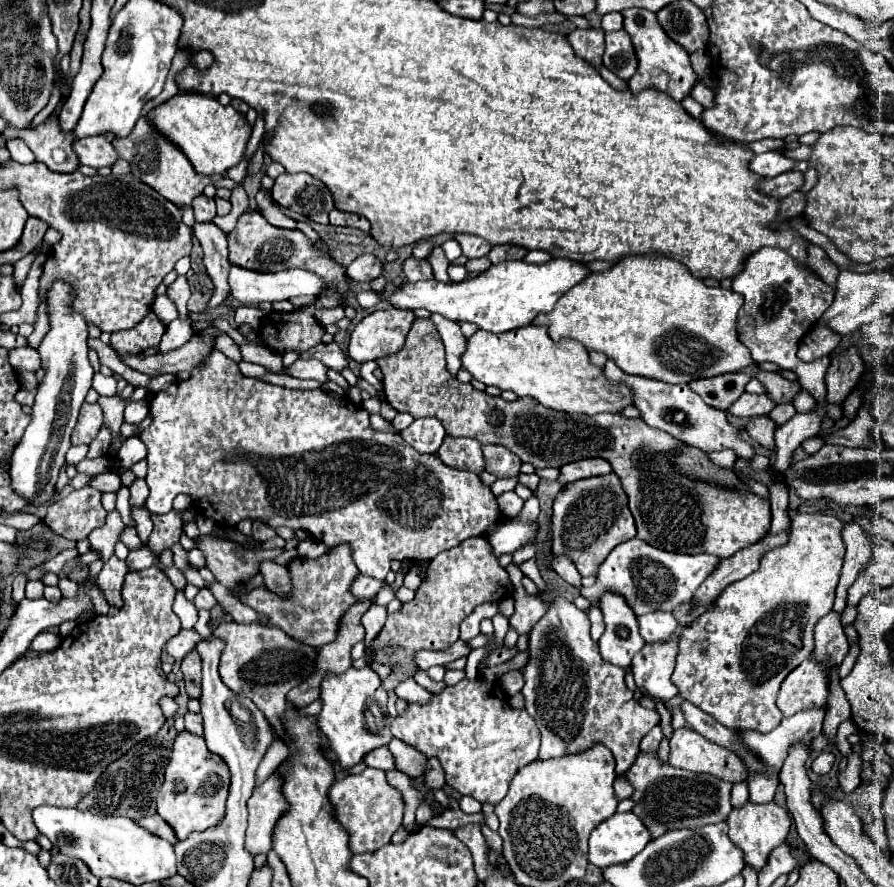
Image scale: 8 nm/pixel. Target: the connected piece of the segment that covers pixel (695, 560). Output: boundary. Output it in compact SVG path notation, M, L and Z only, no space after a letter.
M639 538L627 540L619 544L611 554L605 558L597 572L597 582L591 588L581 586L579 592L589 598L589 620L591 620L591 638L597 642L603 634L603 614L597 606L597 598L603 592L617 592L627 598L627 604L633 608L635 614L645 614L653 610L665 610L671 612L675 606L679 606L683 600L691 600L695 594L695 588L719 566L719 558L711 554L675 554L659 550Z

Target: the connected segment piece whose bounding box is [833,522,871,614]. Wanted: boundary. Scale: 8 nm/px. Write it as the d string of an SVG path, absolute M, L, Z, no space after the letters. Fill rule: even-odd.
M853 522L847 524L847 528L843 530L843 542L845 542L847 554L845 554L845 564L841 570L841 580L839 580L837 596L835 596L835 604L833 604L833 610L837 614L841 614L845 608L847 588L859 576L859 572L871 562L871 544L869 544L867 534L861 530L861 526L857 526Z

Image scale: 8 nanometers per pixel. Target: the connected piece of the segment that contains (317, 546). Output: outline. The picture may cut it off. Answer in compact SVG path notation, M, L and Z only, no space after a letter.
M307 538L307 540L303 540L303 542L297 546L297 552L299 552L299 556L303 556L303 558L319 558L319 556L327 554L329 548L327 548L323 542L315 540L315 538Z

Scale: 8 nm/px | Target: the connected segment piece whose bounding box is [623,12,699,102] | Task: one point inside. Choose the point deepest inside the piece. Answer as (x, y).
(663, 66)

